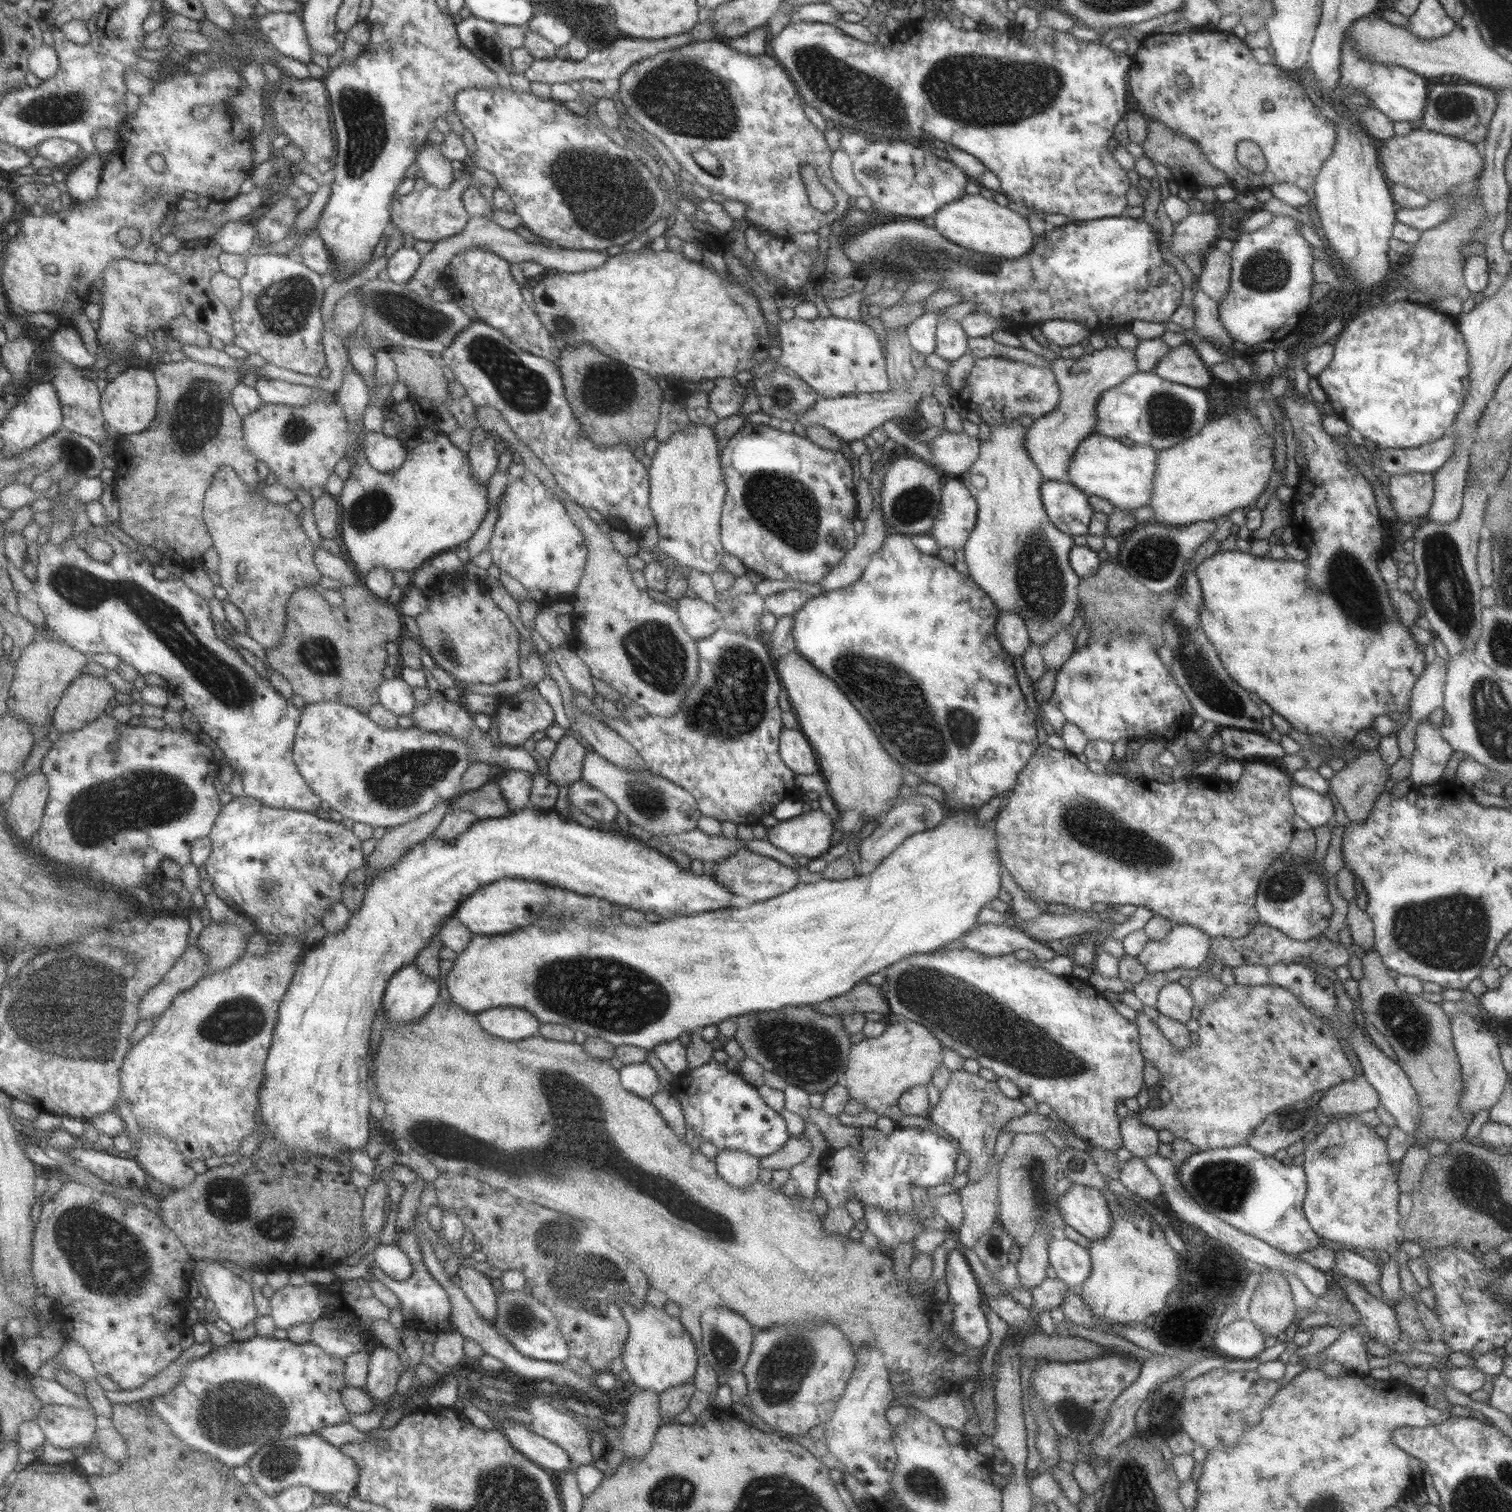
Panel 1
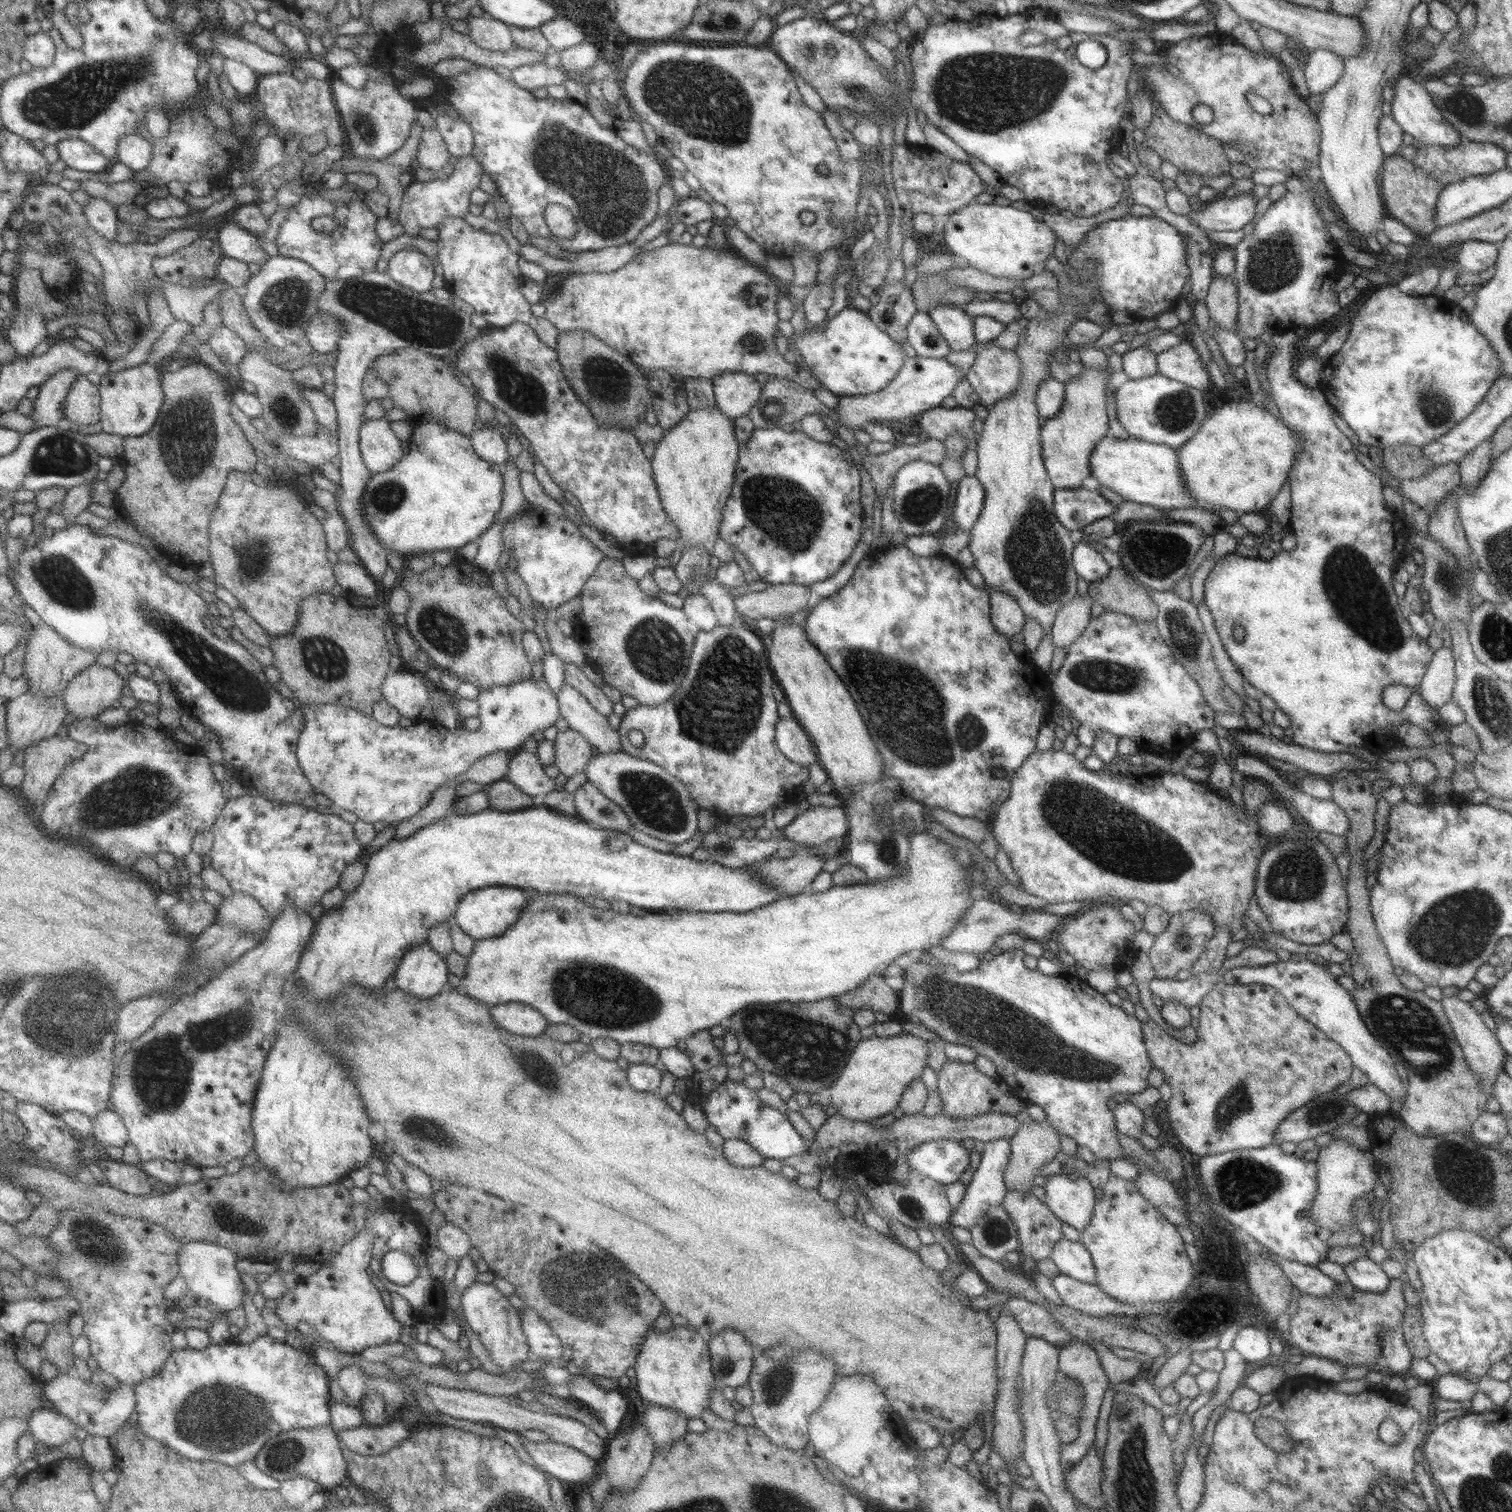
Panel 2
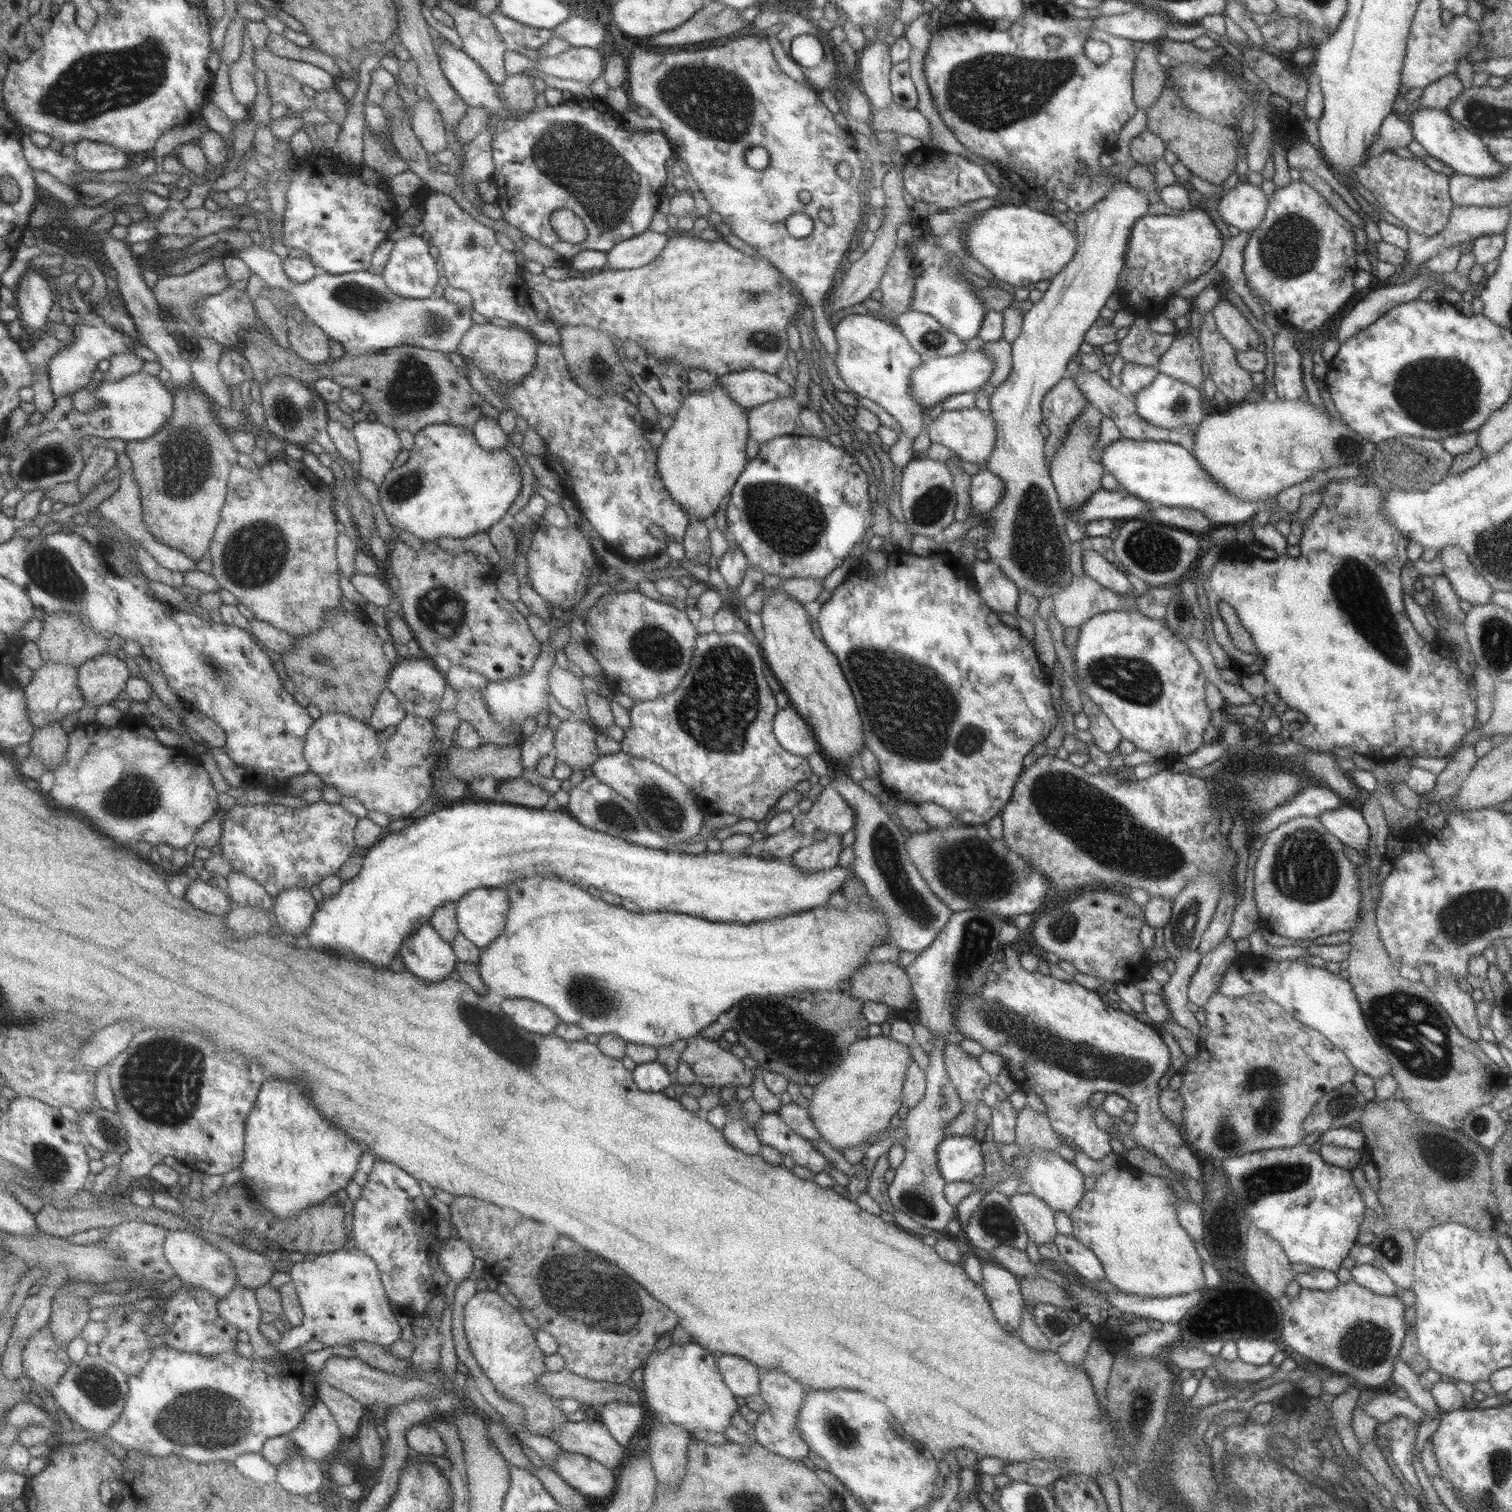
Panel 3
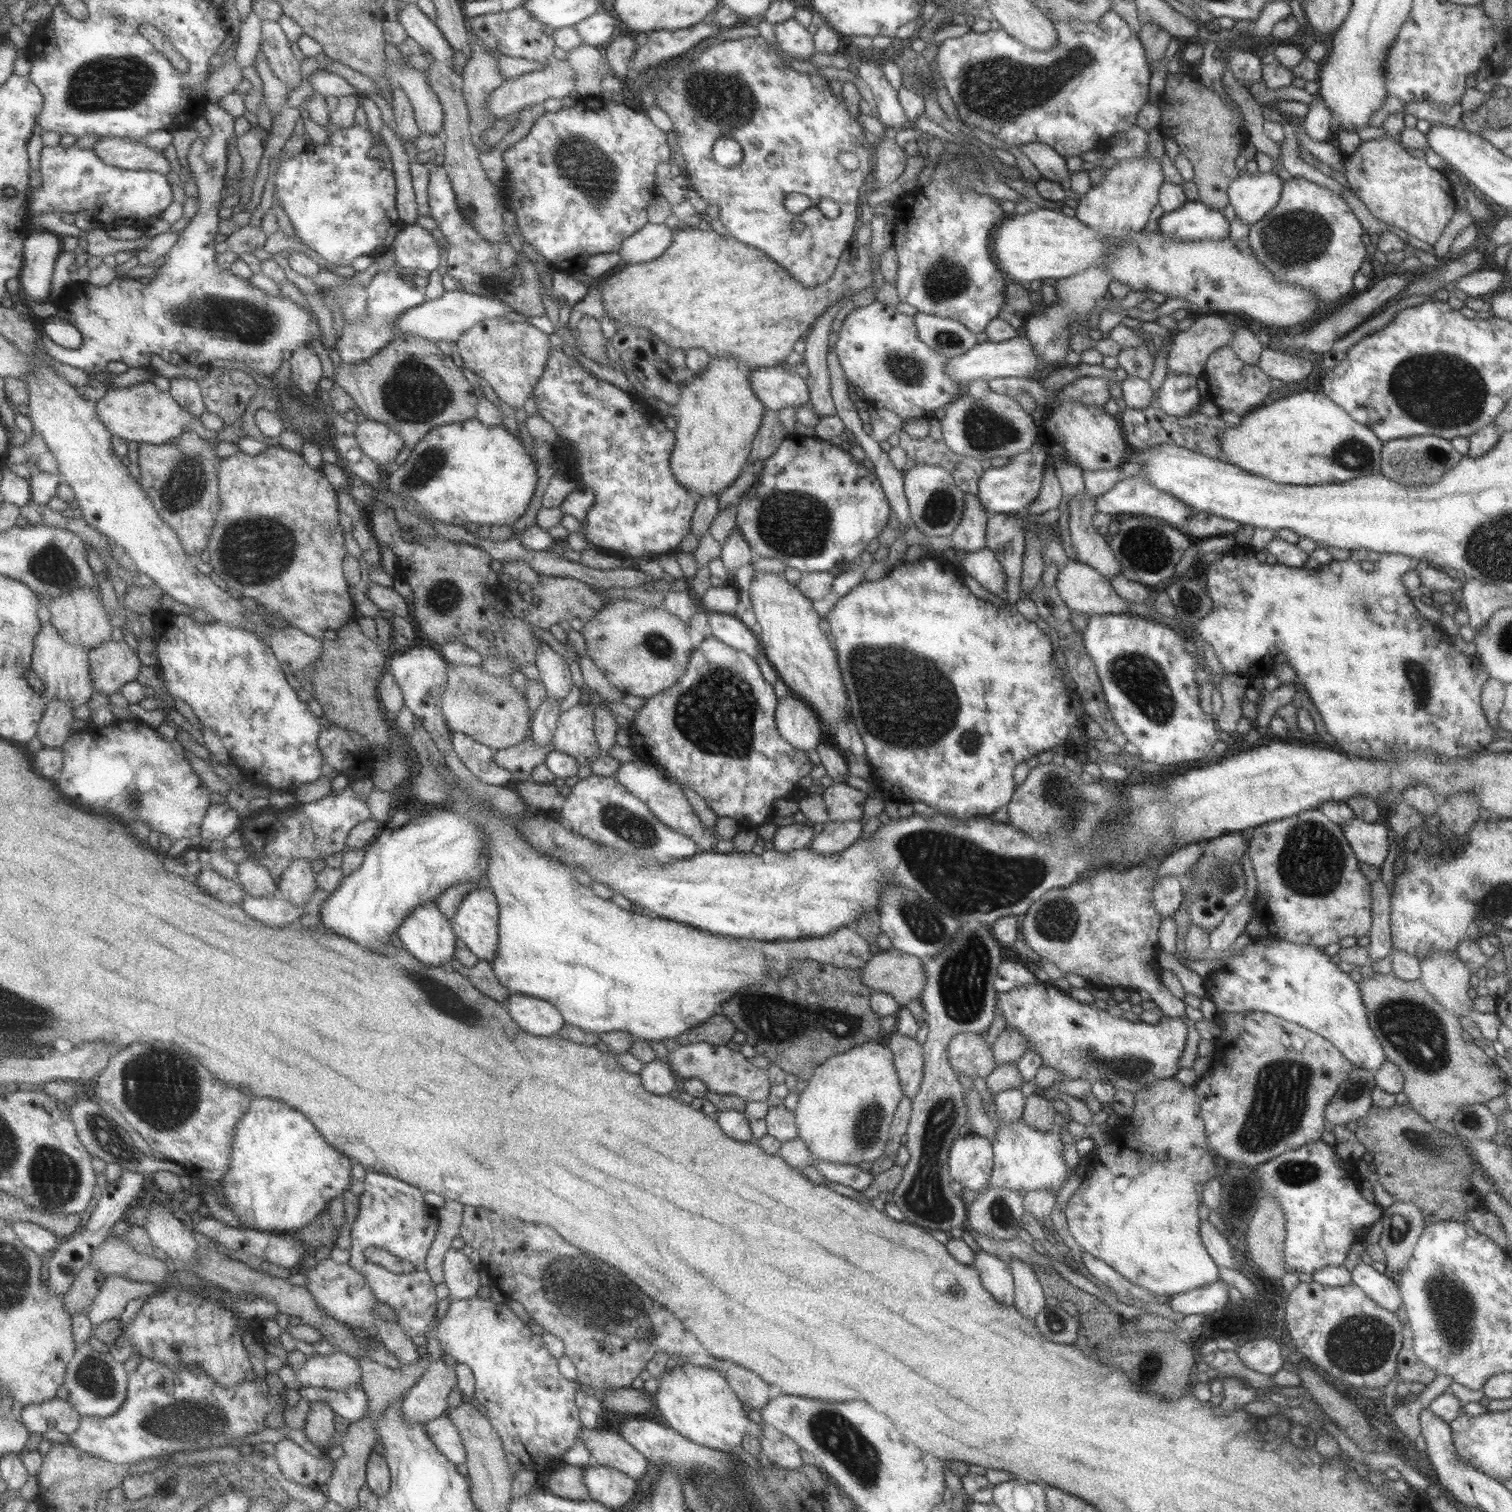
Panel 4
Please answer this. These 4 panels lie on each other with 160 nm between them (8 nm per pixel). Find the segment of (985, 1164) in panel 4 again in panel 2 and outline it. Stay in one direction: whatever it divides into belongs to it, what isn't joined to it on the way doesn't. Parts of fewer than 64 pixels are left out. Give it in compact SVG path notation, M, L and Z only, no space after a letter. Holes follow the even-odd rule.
M943 1139L922 1142L919 1146L907 1151L904 1161L921 1176L926 1176L945 1186L957 1181L959 1174L968 1167L969 1153L960 1144L961 1141Z

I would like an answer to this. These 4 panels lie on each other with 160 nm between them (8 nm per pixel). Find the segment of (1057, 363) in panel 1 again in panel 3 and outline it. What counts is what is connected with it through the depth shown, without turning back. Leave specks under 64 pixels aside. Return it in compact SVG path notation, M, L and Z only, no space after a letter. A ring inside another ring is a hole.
M1087 403L1067 425L1066 433L1060 440L1060 445L1053 451L1050 458L1048 473L1063 509L1078 511L1078 508L1089 496L1100 488L1103 469L1098 462L1091 460L1089 454L1096 445L1102 415L1102 412L1096 406Z

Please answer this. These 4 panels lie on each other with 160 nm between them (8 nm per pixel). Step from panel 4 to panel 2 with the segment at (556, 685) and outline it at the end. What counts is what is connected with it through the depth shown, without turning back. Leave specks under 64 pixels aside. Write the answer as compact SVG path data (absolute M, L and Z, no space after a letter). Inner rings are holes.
M568 684L556 694L558 711L567 727L573 730L598 753L617 753L621 751L619 730L609 726L607 717L599 714L588 702Z

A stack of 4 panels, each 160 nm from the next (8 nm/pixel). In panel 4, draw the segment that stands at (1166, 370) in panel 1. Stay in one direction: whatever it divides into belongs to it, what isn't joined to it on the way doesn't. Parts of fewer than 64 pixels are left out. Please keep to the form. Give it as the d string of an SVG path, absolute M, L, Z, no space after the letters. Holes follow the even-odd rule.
M1218 314L1199 316L1187 330L1178 332L1169 342L1167 372L1202 377L1209 354L1228 345L1235 328L1237 326L1225 322Z

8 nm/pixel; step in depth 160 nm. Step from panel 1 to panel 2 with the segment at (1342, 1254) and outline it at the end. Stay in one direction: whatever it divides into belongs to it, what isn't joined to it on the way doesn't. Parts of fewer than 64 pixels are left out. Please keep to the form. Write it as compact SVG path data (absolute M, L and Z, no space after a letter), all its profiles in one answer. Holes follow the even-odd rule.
M1368 1258L1353 1260L1344 1268L1348 1283L1359 1291L1367 1293L1383 1293L1389 1287L1391 1280L1383 1272L1380 1265Z

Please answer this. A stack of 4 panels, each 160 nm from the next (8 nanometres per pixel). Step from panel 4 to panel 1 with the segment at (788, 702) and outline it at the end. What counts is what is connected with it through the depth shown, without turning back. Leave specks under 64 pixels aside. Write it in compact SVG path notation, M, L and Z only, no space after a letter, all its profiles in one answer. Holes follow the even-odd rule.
M797 727L780 728L778 752L780 760L793 773L811 775L819 772L813 748Z

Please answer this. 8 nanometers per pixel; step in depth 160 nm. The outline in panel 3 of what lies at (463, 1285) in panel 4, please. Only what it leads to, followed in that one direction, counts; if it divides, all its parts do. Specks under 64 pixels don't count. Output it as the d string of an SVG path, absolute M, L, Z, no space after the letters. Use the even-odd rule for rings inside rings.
M450 1238L441 1242L439 1258L446 1274L459 1284L471 1274L475 1257L462 1239Z

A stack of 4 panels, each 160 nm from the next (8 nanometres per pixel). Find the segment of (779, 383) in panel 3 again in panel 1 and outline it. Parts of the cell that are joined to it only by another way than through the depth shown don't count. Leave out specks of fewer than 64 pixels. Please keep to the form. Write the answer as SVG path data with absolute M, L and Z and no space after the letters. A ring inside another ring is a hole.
M733 377L715 379L714 382L714 387L707 396L709 408L719 419L736 414L747 396L746 386L737 383Z

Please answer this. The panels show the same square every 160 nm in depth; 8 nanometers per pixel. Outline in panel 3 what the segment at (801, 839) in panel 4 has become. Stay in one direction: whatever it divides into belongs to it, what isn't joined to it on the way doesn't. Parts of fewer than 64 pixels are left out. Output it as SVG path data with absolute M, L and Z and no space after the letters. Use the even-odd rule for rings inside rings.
M790 826L781 832L768 835L765 839L755 841L749 846L749 853L759 856L760 852L770 852L777 860L785 861L799 849L799 842L803 837L803 834Z

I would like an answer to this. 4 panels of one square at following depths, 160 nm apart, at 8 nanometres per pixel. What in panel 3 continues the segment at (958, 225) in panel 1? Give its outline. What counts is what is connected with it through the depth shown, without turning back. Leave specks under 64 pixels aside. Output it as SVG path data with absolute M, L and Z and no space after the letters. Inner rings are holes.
M1007 204L980 211L973 219L966 221L961 236L964 250L989 271L995 279L1011 285L1015 289L1026 288L1028 284L1045 285L1059 270L1075 256L1076 237L1070 233L1054 215L1037 211L1026 204Z

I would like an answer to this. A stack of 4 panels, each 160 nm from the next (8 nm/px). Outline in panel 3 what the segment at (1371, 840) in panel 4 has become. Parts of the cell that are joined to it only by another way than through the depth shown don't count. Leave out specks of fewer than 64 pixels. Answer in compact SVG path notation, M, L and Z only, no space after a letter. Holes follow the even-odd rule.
M1345 804L1335 808L1335 810L1321 812L1321 815L1316 817L1323 828L1335 836L1339 842L1354 848L1357 852L1367 849L1368 826L1358 808Z

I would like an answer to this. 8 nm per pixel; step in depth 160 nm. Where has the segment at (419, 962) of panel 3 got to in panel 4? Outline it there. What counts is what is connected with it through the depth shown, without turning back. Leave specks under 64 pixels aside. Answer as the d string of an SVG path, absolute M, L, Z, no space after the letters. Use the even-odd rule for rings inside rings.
M430 902L420 906L413 914L410 914L402 927L398 930L401 940L406 948L417 960L421 960L431 966L449 965L456 958L456 944L458 936L451 922L438 907L438 902Z

